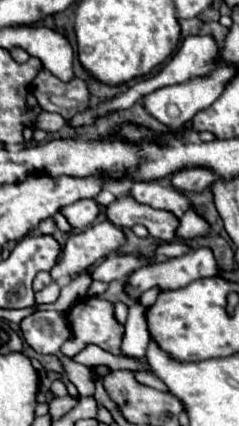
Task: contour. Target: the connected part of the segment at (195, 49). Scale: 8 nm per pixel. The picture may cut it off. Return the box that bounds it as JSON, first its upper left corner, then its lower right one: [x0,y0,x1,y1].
[71,34,221,126]

